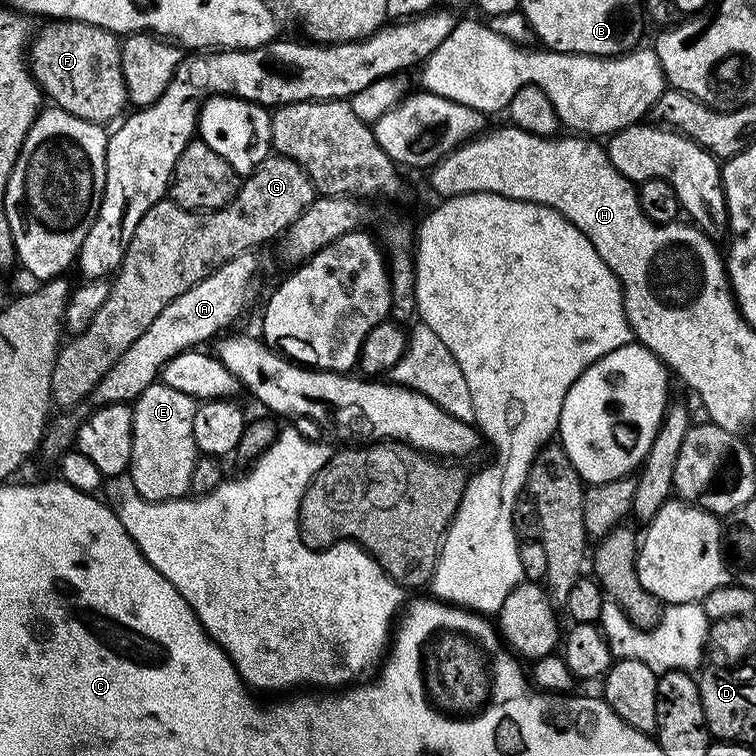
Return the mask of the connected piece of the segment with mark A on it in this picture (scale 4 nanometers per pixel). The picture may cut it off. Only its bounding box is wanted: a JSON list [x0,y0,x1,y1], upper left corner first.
[90,251,260,405]

